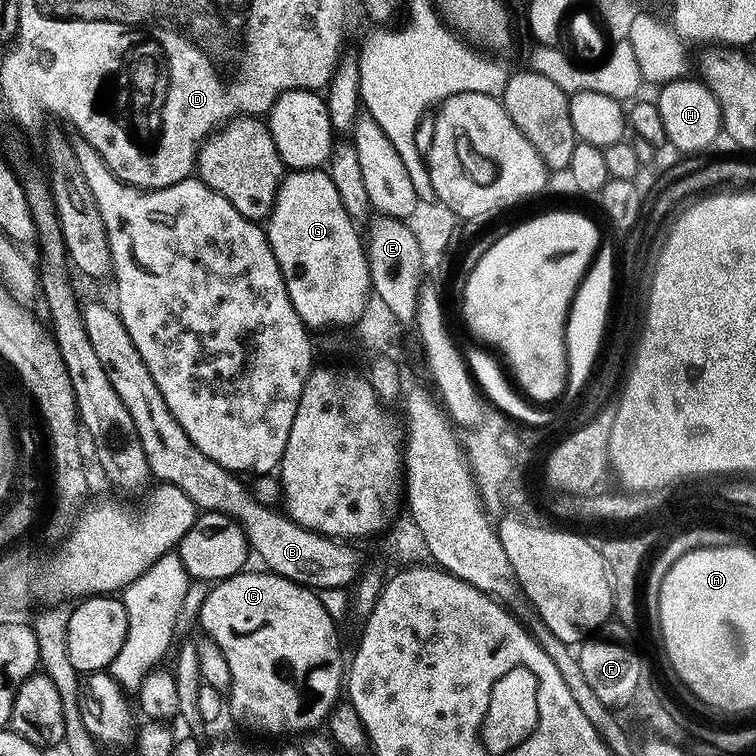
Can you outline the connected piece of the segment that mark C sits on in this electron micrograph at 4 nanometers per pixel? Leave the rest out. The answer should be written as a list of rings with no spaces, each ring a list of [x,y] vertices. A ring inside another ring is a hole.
[[[245,570],[237,572],[228,580],[213,583],[208,589],[208,597],[202,602],[198,617],[205,628],[207,639],[220,648],[228,663],[232,675],[232,712],[248,724],[248,728],[255,730],[260,725],[262,710],[274,710],[274,666],[278,666],[278,674],[286,678],[296,678],[312,696],[314,684],[312,676],[316,672],[330,672],[330,674],[346,674],[346,660],[340,657],[340,636],[336,633],[336,624],[328,613],[328,608],[319,600],[313,589],[290,581],[285,577],[276,576],[267,570],[251,572]]]

